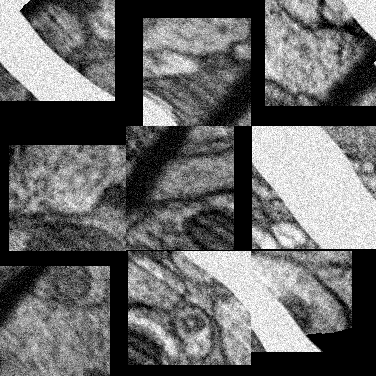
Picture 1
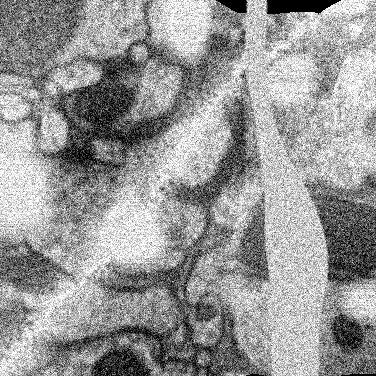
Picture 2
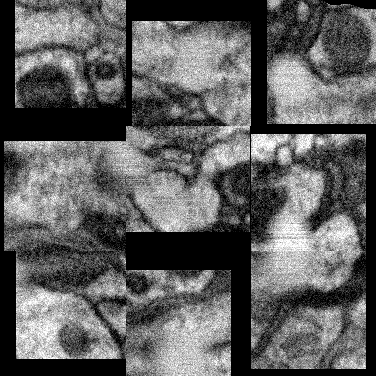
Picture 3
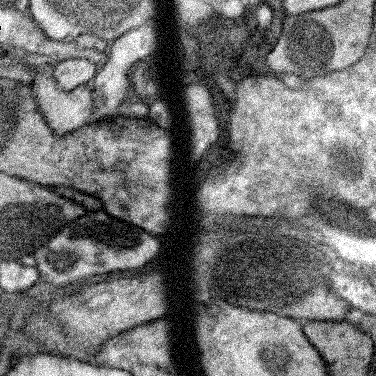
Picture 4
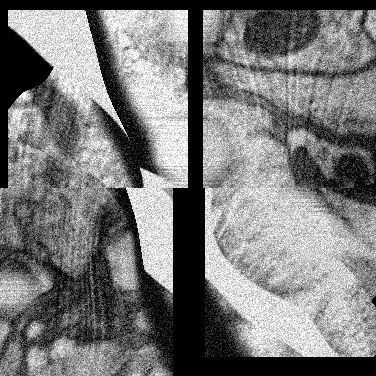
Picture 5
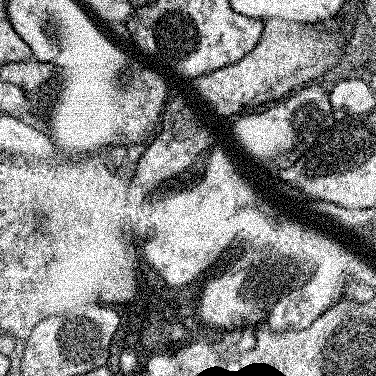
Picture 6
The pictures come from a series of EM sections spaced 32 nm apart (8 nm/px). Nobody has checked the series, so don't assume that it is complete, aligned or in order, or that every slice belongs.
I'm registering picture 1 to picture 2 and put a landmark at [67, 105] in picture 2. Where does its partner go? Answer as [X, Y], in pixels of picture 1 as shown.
[163, 87]

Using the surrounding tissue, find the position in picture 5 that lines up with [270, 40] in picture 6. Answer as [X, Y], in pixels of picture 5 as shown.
[371, 76]

